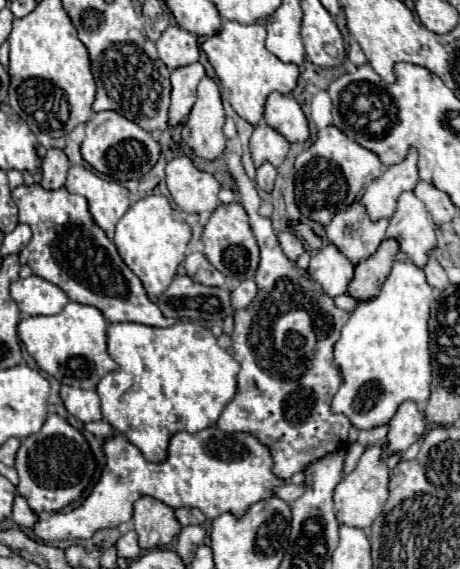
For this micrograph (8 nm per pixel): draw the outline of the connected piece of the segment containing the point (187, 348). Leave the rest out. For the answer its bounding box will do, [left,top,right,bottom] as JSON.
[98,321,240,463]

